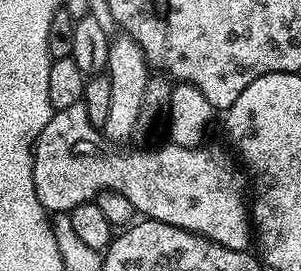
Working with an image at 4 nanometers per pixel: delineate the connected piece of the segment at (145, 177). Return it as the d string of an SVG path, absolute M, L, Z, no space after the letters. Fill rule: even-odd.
M84 102L69 105L69 109L52 114L35 142L33 185L37 189L37 197L49 213L70 213L77 209L77 205L98 200L105 191L120 191L129 197L140 216L156 219L160 225L180 227L194 235L203 235L225 249L248 250L253 243L253 224L249 195L243 192L244 172L236 156L219 147L182 147L170 141L164 143L164 147L155 147L152 151L122 151L118 142L108 139L100 128L90 123Z

